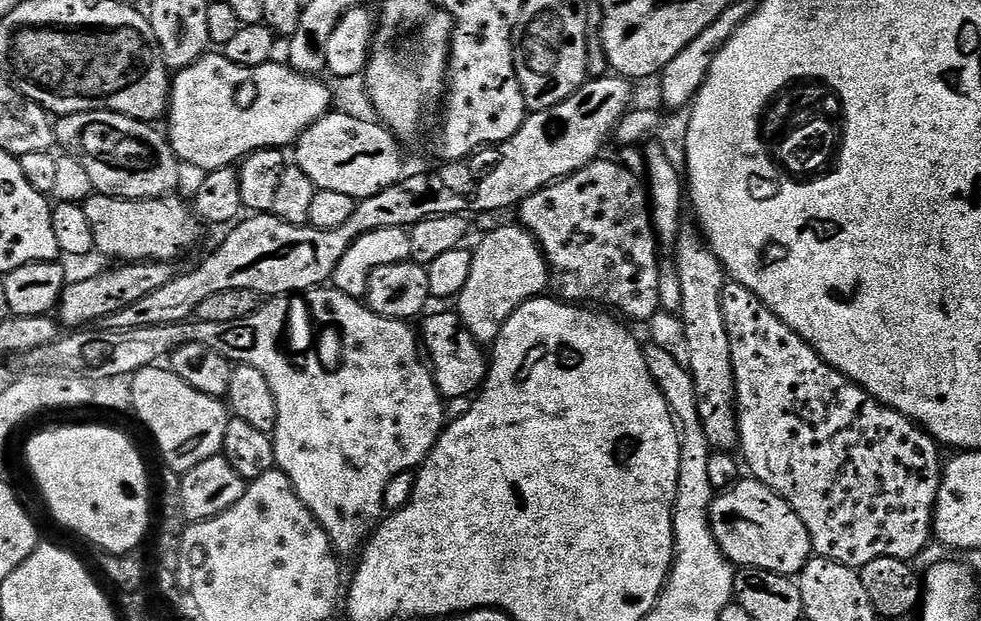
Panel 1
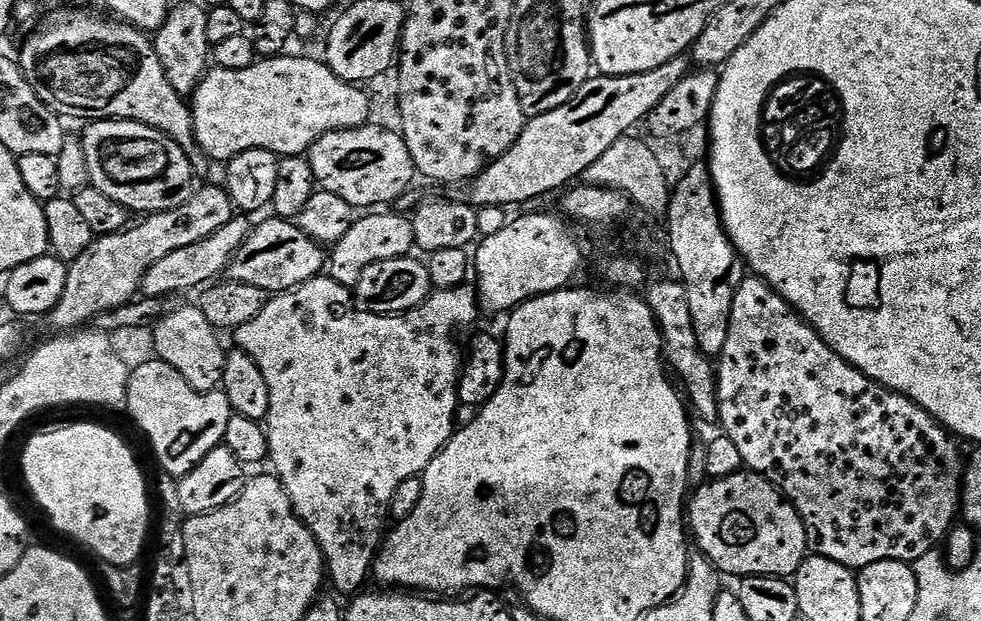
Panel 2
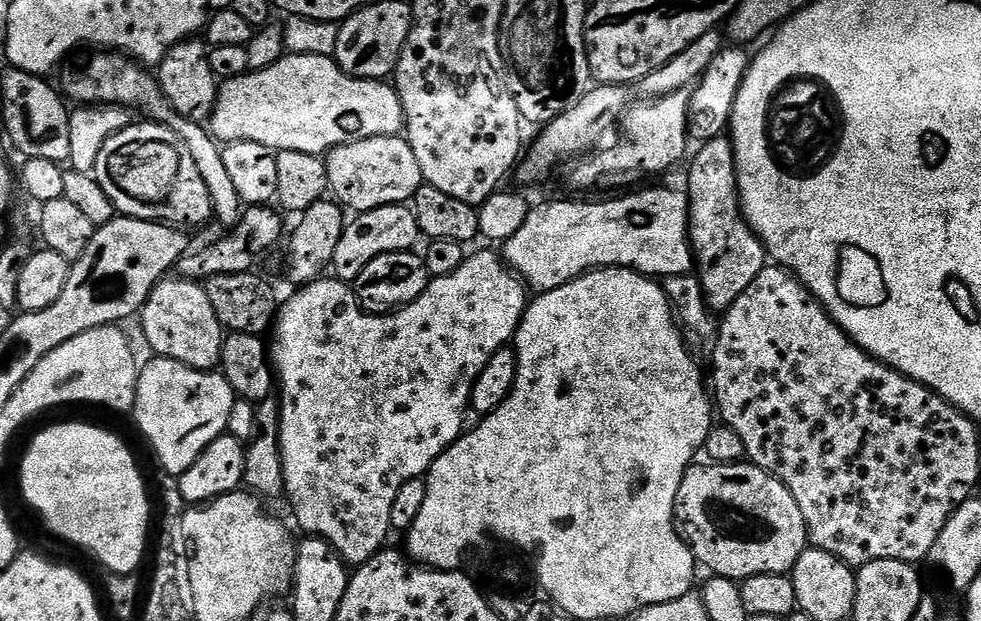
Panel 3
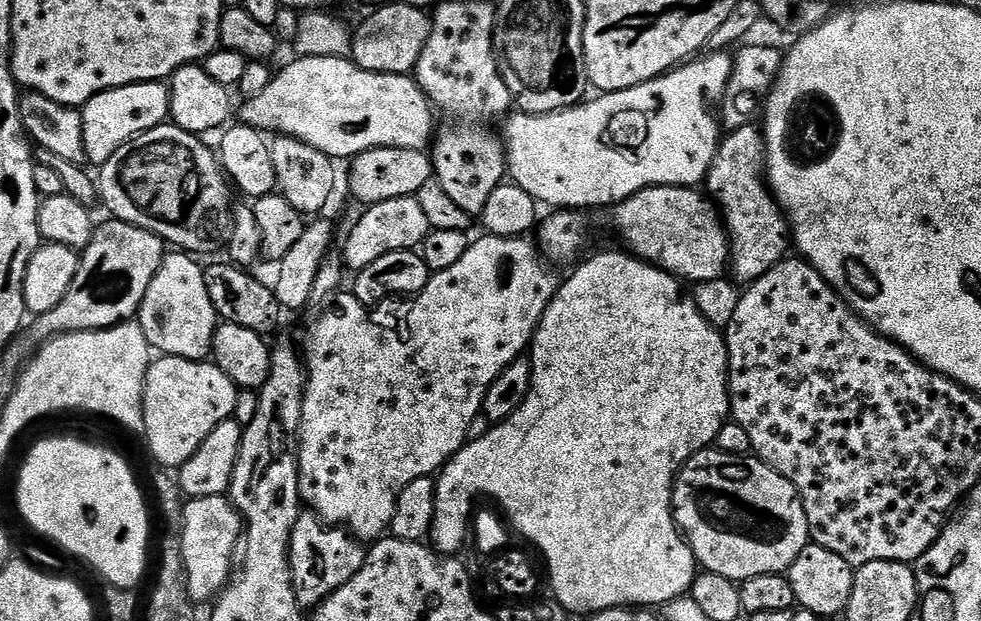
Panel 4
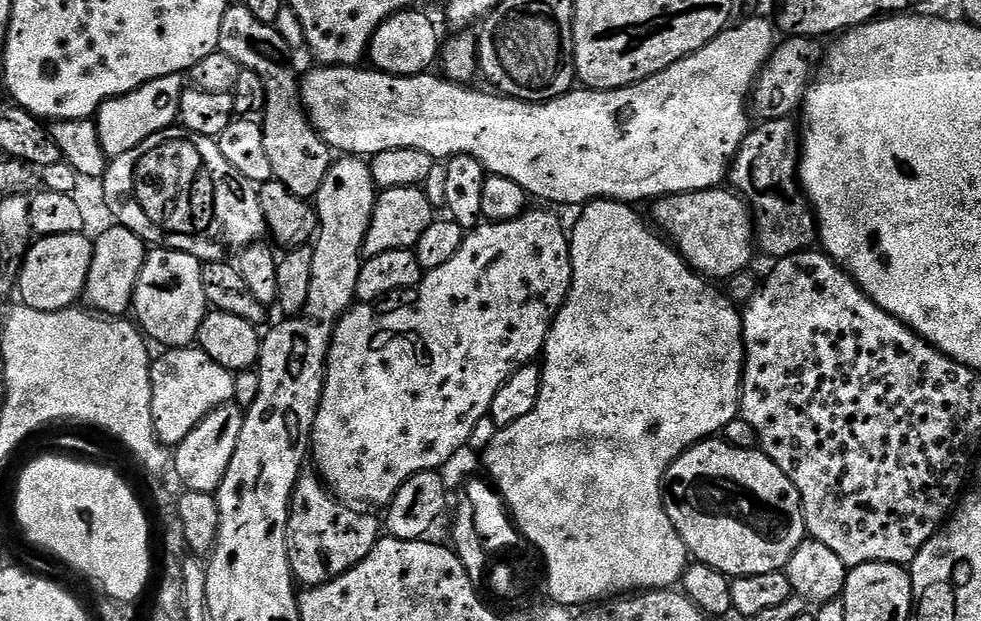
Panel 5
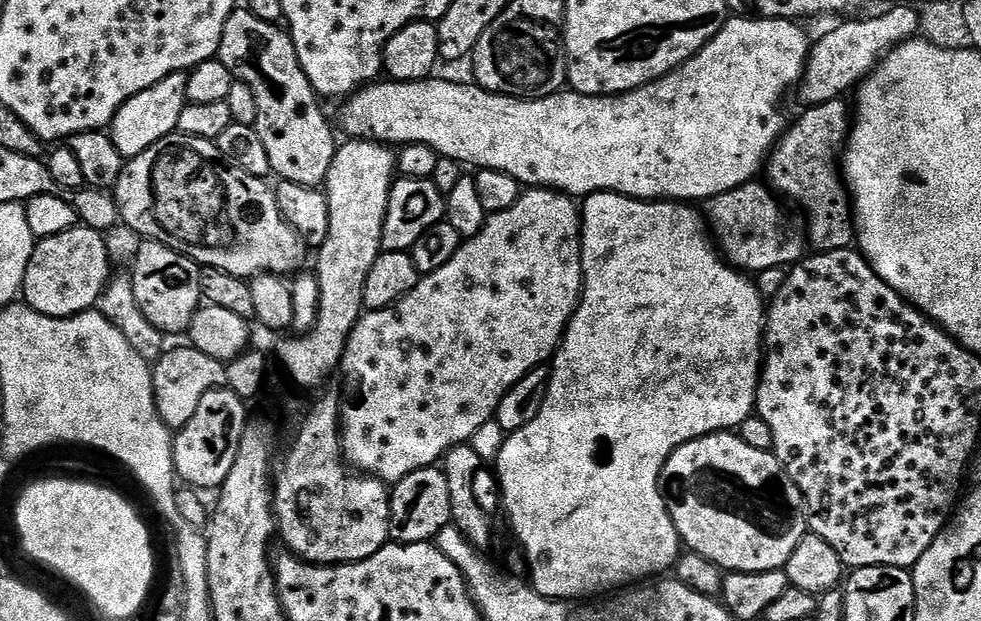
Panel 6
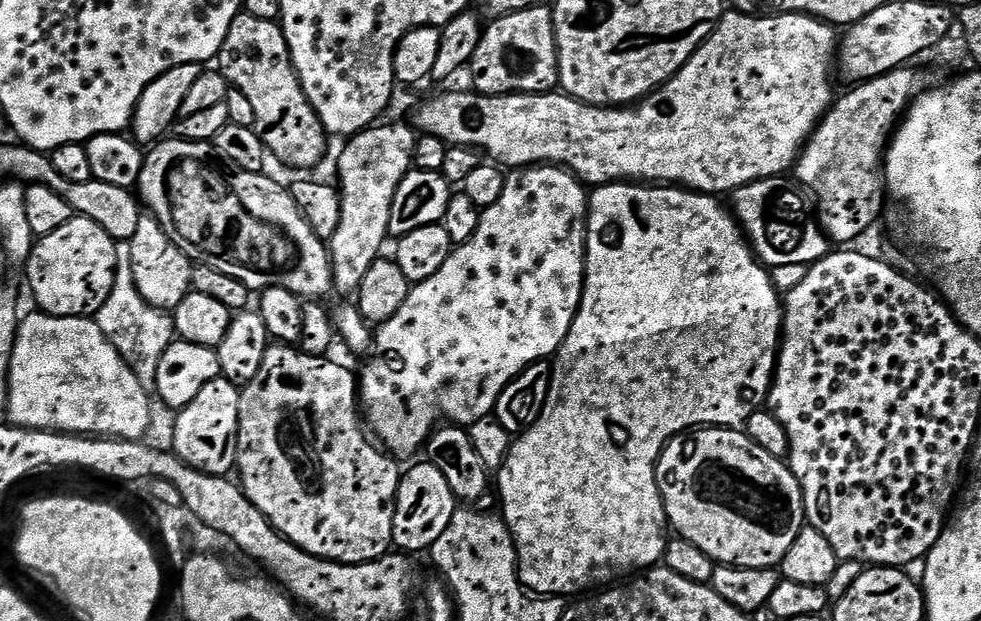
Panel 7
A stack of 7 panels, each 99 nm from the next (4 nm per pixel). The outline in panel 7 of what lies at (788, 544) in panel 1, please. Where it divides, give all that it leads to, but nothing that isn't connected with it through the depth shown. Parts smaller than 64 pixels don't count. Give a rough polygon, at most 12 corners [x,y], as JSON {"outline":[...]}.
{"outline":[[698,428],[656,463],[671,531],[776,568],[798,478],[747,431]]}

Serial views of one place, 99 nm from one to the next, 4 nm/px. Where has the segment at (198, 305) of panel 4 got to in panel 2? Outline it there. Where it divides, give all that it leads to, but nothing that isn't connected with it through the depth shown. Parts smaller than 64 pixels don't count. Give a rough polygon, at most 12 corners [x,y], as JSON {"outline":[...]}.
{"outline":[[199,306],[165,311],[155,355],[194,390],[223,385],[226,348]]}

